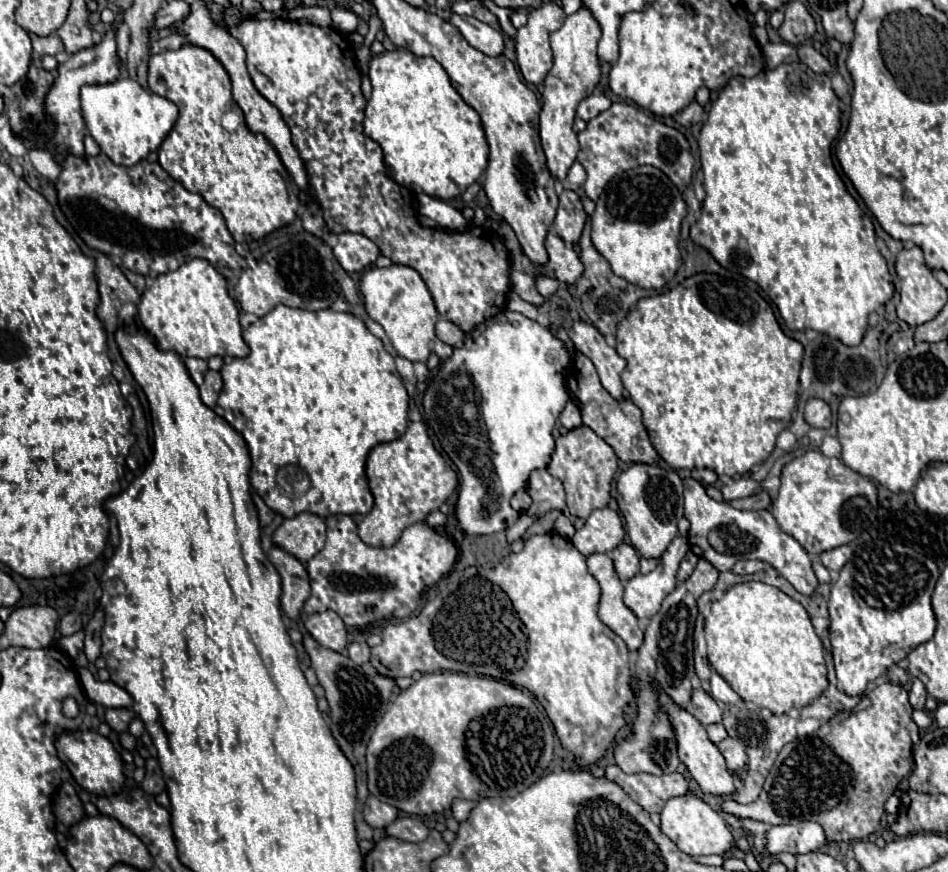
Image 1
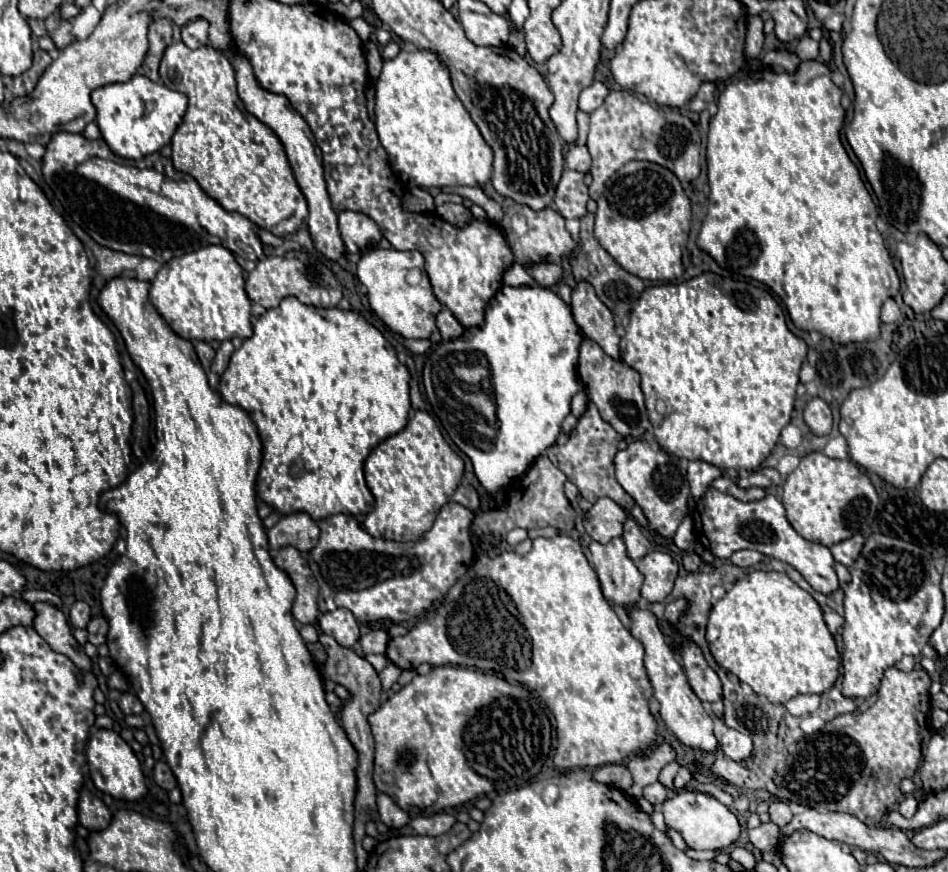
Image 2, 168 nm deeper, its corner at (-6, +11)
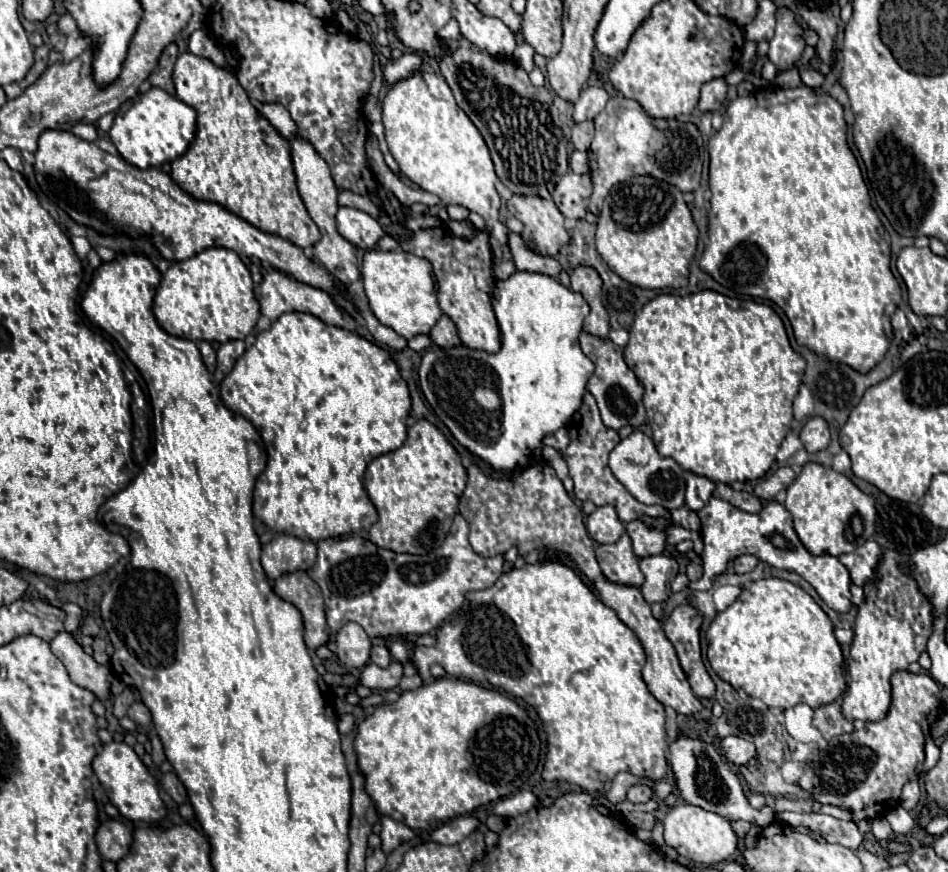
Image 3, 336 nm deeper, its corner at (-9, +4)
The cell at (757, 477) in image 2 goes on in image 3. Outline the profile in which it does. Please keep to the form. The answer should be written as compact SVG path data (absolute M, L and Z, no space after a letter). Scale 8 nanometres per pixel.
M770 475L766 479L762 479L756 487L754 487L754 493L764 499L764 501L772 501L776 497L776 493L782 489L782 483L776 475Z

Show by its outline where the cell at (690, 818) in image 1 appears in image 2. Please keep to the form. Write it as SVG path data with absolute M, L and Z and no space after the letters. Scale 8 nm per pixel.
M679 790L675 796L663 802L663 814L667 826L677 830L693 850L727 848L739 838L741 832L737 816L717 798L713 798L711 794L703 794L699 790Z

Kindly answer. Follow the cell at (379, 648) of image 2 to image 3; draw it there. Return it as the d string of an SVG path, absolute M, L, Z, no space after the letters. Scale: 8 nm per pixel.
M374 645L372 647L372 663L376 663L378 667L388 667L392 661L390 651L384 645Z

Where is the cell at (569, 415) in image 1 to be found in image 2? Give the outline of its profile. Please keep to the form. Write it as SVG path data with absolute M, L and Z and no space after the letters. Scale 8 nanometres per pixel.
M581 390L581 392L577 392L577 394L573 396L573 400L571 400L571 414L579 418L579 416L585 412L585 408L587 408L587 394Z

